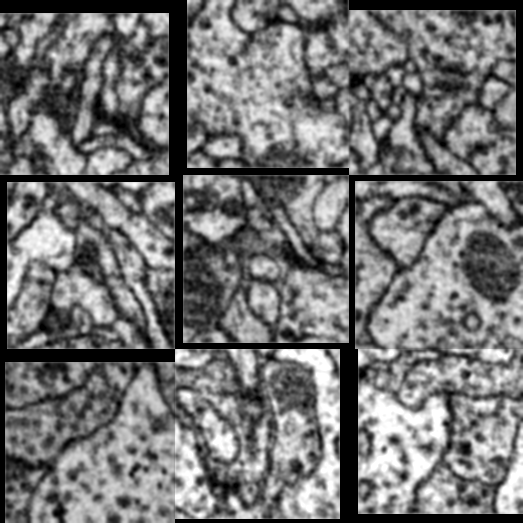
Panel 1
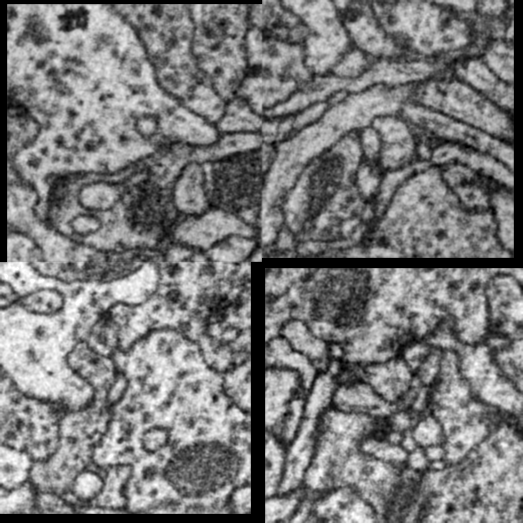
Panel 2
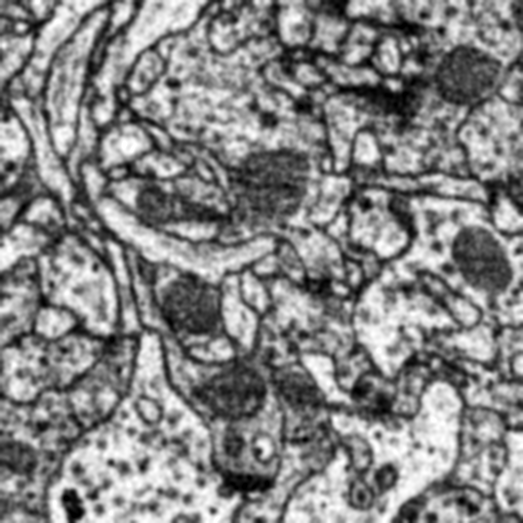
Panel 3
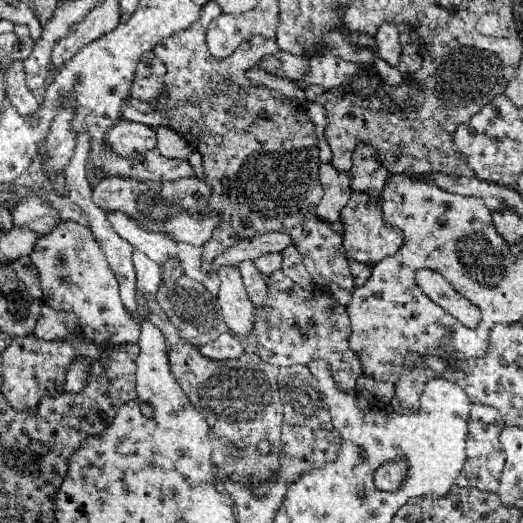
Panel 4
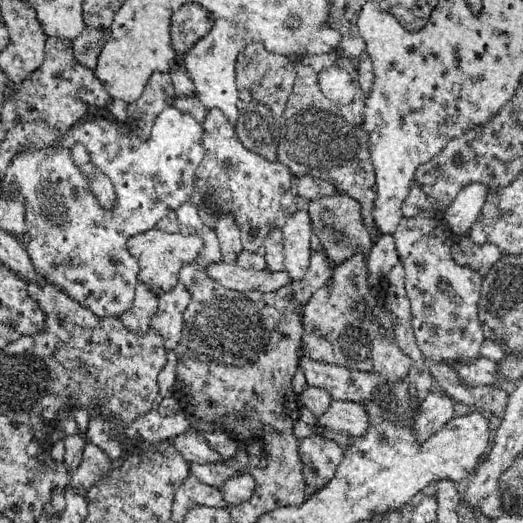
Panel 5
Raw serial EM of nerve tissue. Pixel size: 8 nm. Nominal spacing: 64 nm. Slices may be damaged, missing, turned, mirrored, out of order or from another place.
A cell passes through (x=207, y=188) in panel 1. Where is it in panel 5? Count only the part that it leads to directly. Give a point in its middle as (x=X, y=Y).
(x=336, y=332)

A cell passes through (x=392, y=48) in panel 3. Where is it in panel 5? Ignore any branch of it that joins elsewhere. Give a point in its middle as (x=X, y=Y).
(x=73, y=451)

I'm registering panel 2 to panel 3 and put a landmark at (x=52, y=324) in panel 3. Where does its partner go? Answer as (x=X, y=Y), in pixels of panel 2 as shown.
(x=254, y=47)

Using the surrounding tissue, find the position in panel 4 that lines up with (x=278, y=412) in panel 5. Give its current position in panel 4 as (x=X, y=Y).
(x=204, y=121)

